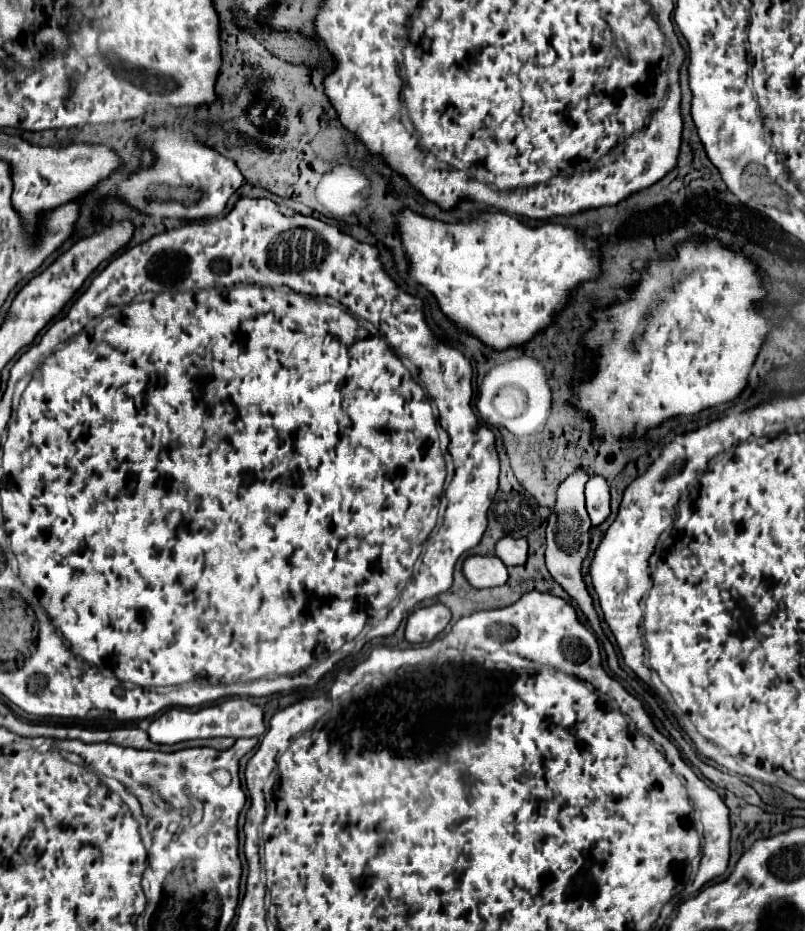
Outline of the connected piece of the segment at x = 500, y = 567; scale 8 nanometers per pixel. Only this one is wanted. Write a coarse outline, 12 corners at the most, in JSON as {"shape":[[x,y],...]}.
{"shape":[[470,556],[462,570],[474,588],[508,580],[496,556]]}

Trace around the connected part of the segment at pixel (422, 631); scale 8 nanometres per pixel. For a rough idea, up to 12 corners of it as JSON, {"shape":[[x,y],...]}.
{"shape":[[444,604],[418,608],[406,624],[408,642],[430,642],[448,626]]}

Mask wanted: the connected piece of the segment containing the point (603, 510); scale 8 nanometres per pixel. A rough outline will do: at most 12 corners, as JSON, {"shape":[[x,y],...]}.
{"shape":[[602,476],[586,484],[592,526],[610,516],[610,492]]}

